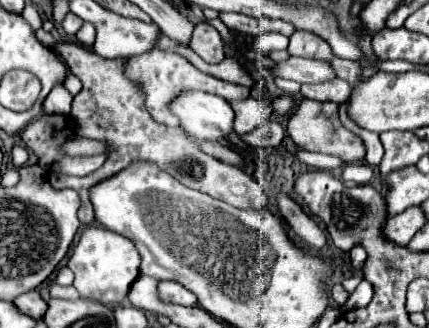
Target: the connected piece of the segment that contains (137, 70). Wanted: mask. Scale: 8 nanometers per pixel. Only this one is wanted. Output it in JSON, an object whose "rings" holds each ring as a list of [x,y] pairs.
{"rings":[[[150,50],[146,54],[140,54],[140,56],[132,56],[128,58],[128,64],[126,64],[126,76],[134,82],[142,82],[144,84],[144,94],[146,94],[146,106],[148,106],[148,112],[152,114],[152,118],[160,124],[166,124],[166,126],[176,126],[178,124],[178,116],[174,116],[174,112],[170,110],[170,102],[174,102],[172,98],[174,96],[182,96],[184,92],[190,92],[190,90],[202,90],[202,92],[208,92],[208,94],[218,94],[222,96],[224,100],[232,102],[234,98],[234,92],[244,92],[240,98],[248,96],[244,88],[240,86],[234,86],[230,82],[224,82],[224,80],[218,80],[214,76],[208,76],[200,70],[196,70],[186,58],[174,54],[174,52],[162,52],[162,50]]]}

